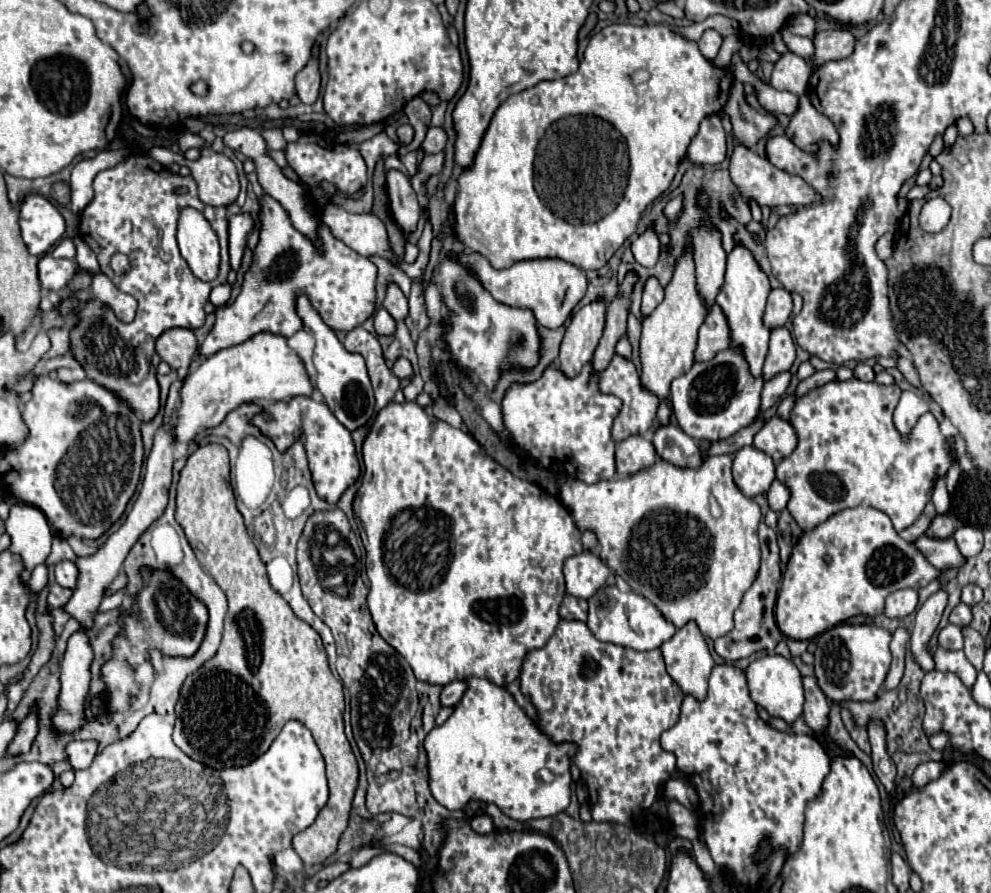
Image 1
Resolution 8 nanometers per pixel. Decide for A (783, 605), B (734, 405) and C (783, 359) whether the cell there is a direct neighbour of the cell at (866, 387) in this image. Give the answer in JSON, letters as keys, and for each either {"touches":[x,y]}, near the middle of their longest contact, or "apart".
{"A":{"touches":[853,507]},"B":"apart","C":"apart"}

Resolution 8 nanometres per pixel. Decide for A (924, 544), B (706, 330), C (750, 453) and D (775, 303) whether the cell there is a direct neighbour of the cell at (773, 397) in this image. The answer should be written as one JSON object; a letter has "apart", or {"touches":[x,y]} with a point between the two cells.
{"A":"apart","B":"apart","C":"apart","D":"apart"}

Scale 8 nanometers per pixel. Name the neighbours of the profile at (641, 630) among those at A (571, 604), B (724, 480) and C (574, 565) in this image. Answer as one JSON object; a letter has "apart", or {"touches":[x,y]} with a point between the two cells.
{"A":{"touches":[587,610]},"B":{"touches":[655,606]},"C":{"touches":[595,593]}}

